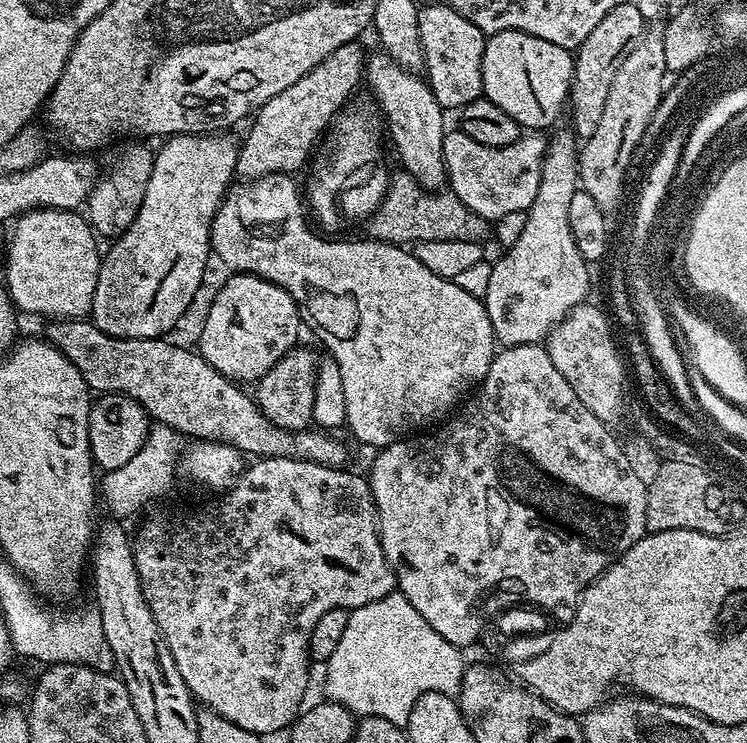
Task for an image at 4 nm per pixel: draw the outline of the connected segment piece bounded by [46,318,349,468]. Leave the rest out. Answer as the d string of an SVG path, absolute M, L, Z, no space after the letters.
M73 318L49 324L52 325L46 333L48 343L59 348L63 356L70 358L70 362L78 366L78 374L82 374L82 378L93 393L128 396L131 400L139 402L155 423L170 426L179 432L181 437L196 436L192 438L200 442L229 444L242 454L253 452L253 457L256 458L265 456L294 458L321 464L327 468L343 468L349 463L348 448L336 437L339 435L328 430L294 432L280 428L274 421L267 420L260 407L256 405L255 399L249 393L247 396L237 381L228 380L222 374L218 374L218 370L214 370L214 366L210 366L210 362L206 362L206 358L202 358L199 351L192 349L191 352L180 344L171 344L168 338L123 340L106 334L88 318Z

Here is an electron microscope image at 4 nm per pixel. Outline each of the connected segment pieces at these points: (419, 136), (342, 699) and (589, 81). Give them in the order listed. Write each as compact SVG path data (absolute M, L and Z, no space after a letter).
M379 55L367 61L366 82L369 82L378 93L391 147L393 144L397 154L400 155L399 167L409 172L423 188L443 189L448 179L442 152L442 142L446 131L446 125L444 125L446 109L438 102L438 98L434 98L427 79L421 78L415 72L406 71L405 68L393 62L388 55Z
M399 590L386 594L386 598L378 598L378 602L366 602L362 606L351 609L346 622L346 630L338 641L334 654L326 661L328 668L324 672L324 692L334 704L344 704L357 717L377 716L386 718L386 722L407 725L410 710L414 710L416 699L427 692L441 692L455 697L460 690L466 667L465 653L455 648L418 610L410 604Z
M626 2L622 6L614 6L594 30L590 30L590 38L582 42L574 52L572 65L572 90L570 93L570 112L572 108L571 129L581 141L588 140L594 130L598 130L598 121L602 118L602 109L606 106L606 98L610 98L610 85L614 82L614 74L618 74L618 66L622 66L622 58L630 54L633 44L643 38L646 21L634 2Z

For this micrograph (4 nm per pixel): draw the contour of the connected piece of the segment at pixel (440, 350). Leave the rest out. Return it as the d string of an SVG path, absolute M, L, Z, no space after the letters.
M275 172L269 176L260 176L257 180L251 182L236 182L229 187L224 194L224 200L217 210L215 218L212 219L210 248L215 259L217 256L226 267L232 268L228 270L233 273L261 276L264 280L274 282L278 286L282 286L294 298L294 302L300 307L303 319L307 323L308 320L312 323L317 338L328 347L327 355L334 362L338 362L338 370L342 370L342 387L344 387L346 393L346 418L348 419L346 428L347 431L352 431L354 439L369 444L372 450L379 450L394 443L395 440L405 439L435 425L437 422L443 421L473 389L484 381L492 365L492 358L498 351L496 335L490 322L490 314L484 308L483 299L474 294L466 294L466 290L462 290L462 286L458 286L455 280L447 280L438 274L434 274L434 270L426 270L426 266L422 266L422 262L418 262L416 255L407 247L387 244L371 238L363 238L364 240L328 238L332 240L323 240L319 236L319 234L321 235L319 231L316 231L317 233L312 232L313 225L306 215L306 204L302 199L301 189L299 192L292 180L295 179L291 175Z

